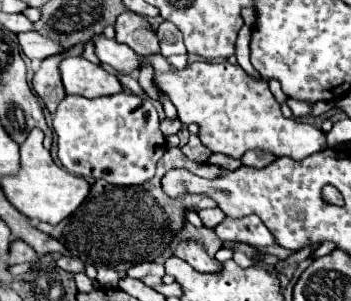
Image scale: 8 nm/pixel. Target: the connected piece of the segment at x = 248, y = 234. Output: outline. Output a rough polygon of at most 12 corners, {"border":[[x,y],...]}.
{"border":[[257,215],[225,216],[215,228],[221,240],[255,248],[275,244]]}

